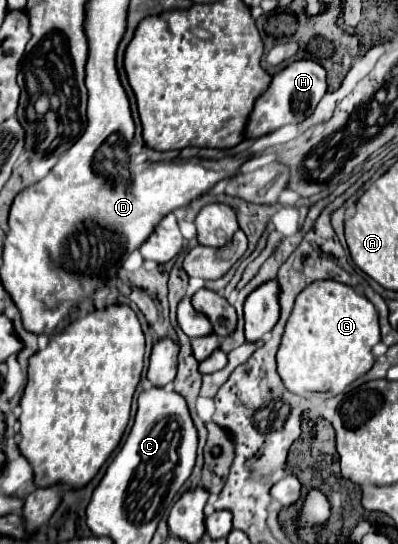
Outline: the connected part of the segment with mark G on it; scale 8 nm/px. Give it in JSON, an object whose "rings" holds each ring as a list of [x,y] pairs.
{"rings":[[[316,280],[298,294],[286,322],[276,356],[278,374],[284,386],[298,396],[330,398],[372,368],[372,346],[378,342],[380,326],[374,304],[342,282]]]}

